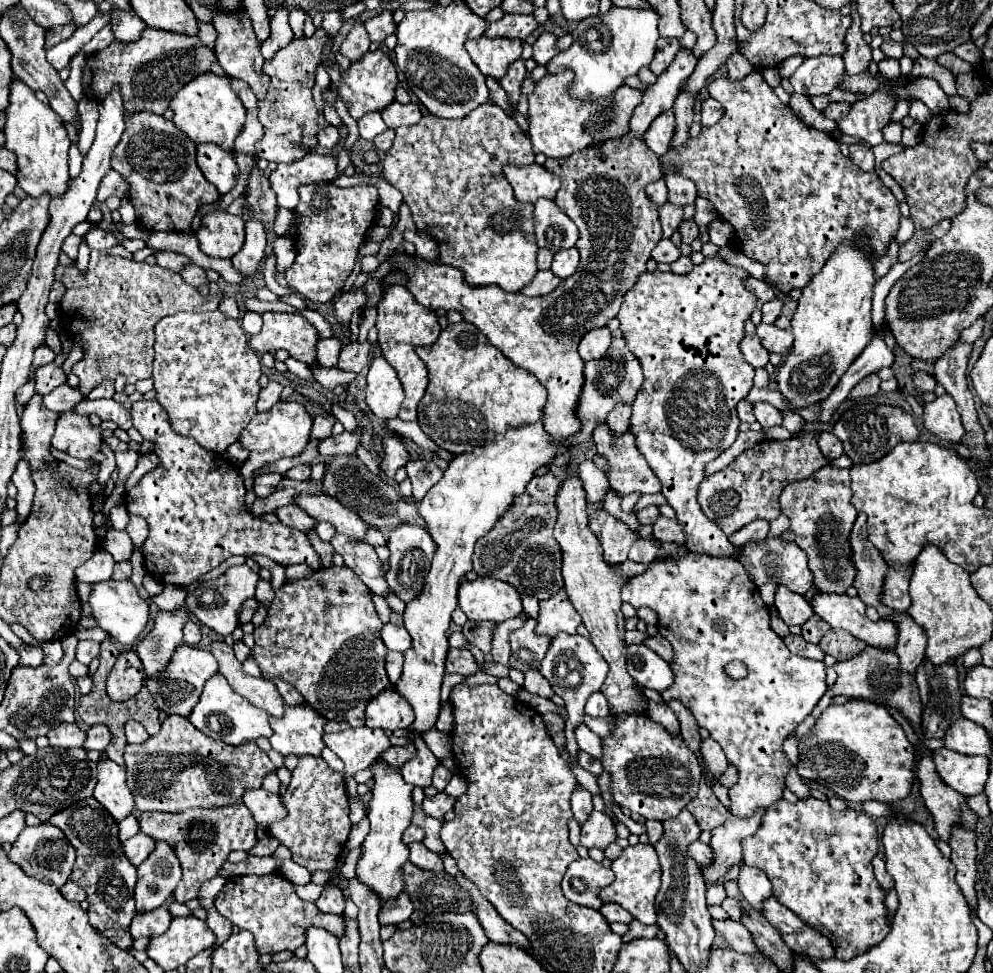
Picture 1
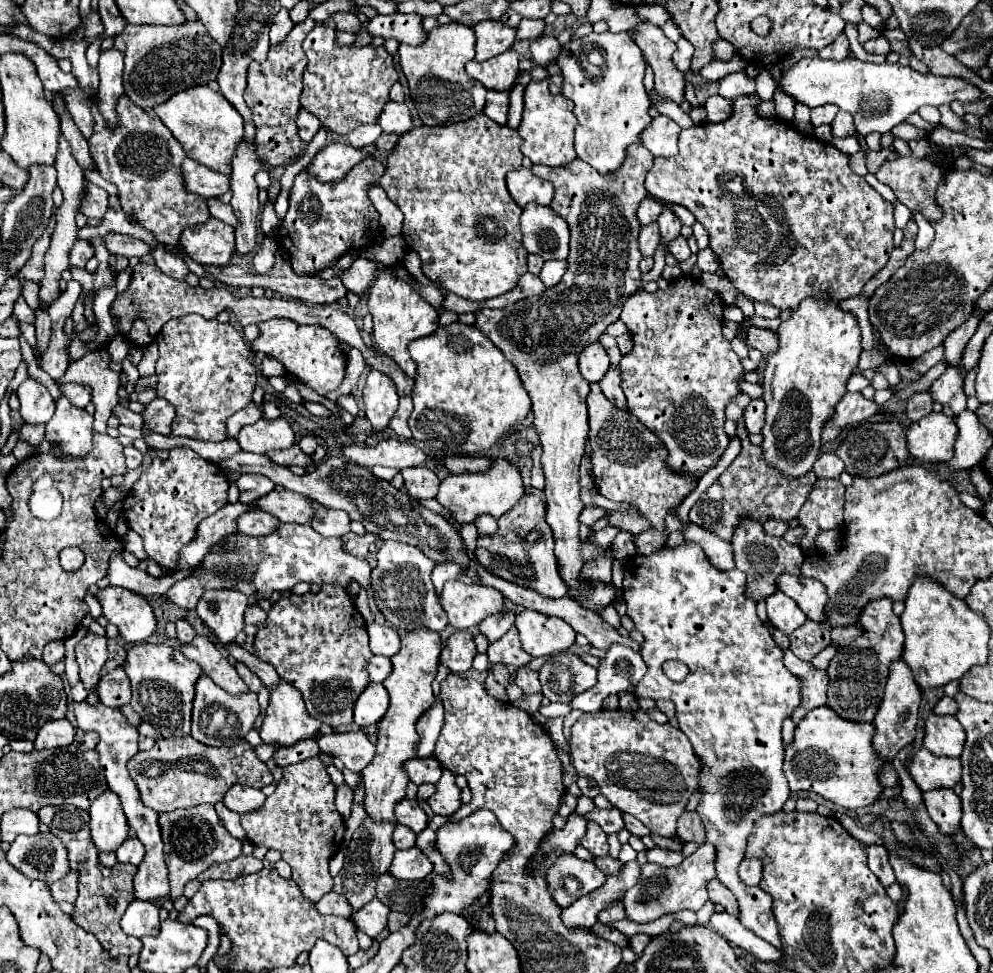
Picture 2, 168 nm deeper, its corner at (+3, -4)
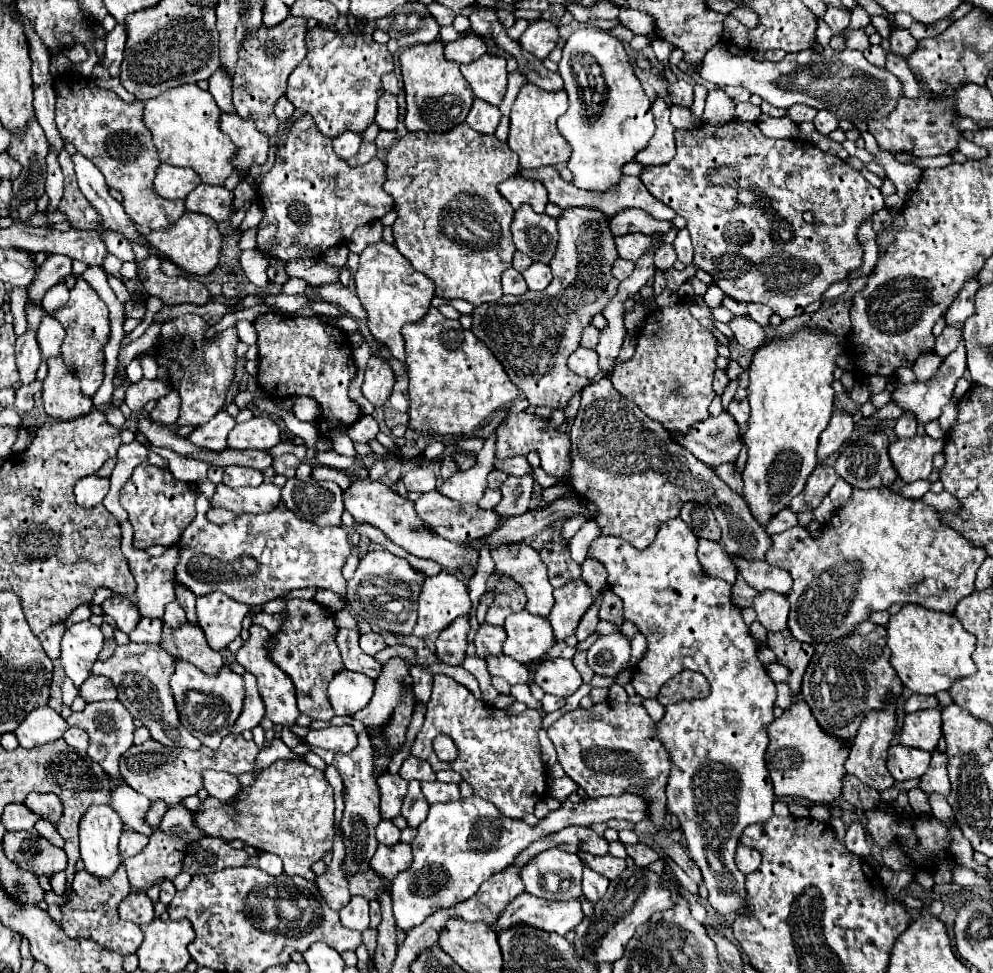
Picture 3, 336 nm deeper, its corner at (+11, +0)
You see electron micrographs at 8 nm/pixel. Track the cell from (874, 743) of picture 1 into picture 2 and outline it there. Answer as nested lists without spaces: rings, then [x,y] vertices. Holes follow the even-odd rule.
[[[820,706],[806,714],[806,718],[796,726],[794,740],[786,746],[784,774],[792,792],[814,792],[840,808],[858,810],[872,806],[880,800],[884,792],[882,782],[878,784],[878,770],[886,762],[878,762],[872,746],[874,722],[850,722],[828,706]]]

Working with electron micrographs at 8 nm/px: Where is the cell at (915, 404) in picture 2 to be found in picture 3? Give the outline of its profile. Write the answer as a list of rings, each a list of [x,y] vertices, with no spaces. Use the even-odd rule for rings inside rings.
[[[902,414],[894,426],[894,432],[898,438],[914,438],[916,434],[916,420],[912,414]]]

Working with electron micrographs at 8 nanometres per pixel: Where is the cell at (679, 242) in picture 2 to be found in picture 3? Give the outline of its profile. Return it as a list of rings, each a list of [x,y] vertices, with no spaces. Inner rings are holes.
[[[664,244],[656,250],[654,254],[654,266],[658,270],[668,270],[672,268],[672,264],[676,262],[676,252],[674,252],[674,246],[672,244]]]

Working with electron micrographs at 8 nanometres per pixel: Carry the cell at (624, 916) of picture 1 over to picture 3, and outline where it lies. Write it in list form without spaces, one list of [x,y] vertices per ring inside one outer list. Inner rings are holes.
[[[584,864],[584,874],[582,874],[582,890],[586,894],[586,898],[590,902],[598,902],[604,894],[606,894],[606,888],[608,888],[608,878],[590,870],[586,864]]]

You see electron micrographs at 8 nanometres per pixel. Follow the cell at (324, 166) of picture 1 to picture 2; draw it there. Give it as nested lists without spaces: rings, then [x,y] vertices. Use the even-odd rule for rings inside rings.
[[[330,144],[324,146],[314,160],[310,162],[310,166],[304,170],[306,174],[310,174],[312,178],[318,178],[320,182],[340,182],[348,170],[358,164],[362,158],[366,158],[368,154],[346,146],[346,144]]]

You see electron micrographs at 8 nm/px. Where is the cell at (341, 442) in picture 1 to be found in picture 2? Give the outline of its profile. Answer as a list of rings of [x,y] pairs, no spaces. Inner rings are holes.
[[[292,446],[292,448],[286,448],[286,450],[272,450],[268,454],[268,458],[280,466],[312,466],[312,456],[304,454],[298,446]]]

